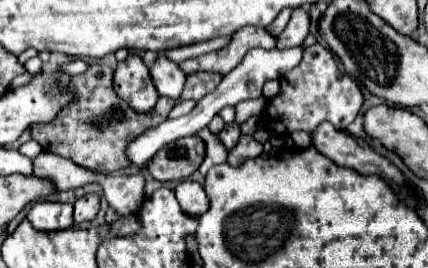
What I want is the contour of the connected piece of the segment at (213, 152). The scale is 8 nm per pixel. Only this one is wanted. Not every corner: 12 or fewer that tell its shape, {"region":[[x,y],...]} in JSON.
{"region":[[209,129],[199,137],[207,141],[207,157],[199,167],[207,175],[213,165],[225,163],[227,151]]}

